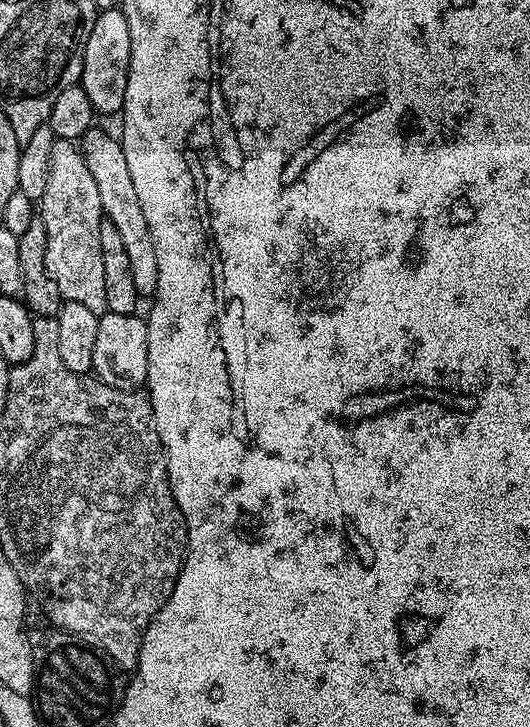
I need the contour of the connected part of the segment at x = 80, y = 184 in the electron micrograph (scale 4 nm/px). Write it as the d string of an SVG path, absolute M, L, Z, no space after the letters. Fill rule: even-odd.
M58 140L54 142L54 150L50 150L50 178L46 182L46 190L38 202L38 219L46 226L46 270L50 278L54 278L54 286L58 286L61 297L70 302L78 302L82 306L94 310L96 316L103 316L108 311L106 306L106 281L102 267L102 241L100 227L105 220L102 210L102 198L98 198L98 186L90 175L84 155L80 153L77 141Z

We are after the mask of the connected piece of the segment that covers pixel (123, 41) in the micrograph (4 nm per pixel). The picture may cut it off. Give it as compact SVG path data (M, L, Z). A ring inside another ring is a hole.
M119 7L97 11L94 30L90 30L90 38L86 38L79 82L80 87L86 90L86 98L90 98L93 113L100 115L101 112L104 116L123 113L129 74L130 26L126 22L126 14Z

